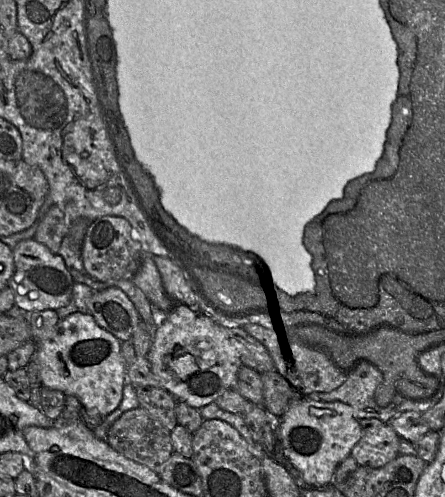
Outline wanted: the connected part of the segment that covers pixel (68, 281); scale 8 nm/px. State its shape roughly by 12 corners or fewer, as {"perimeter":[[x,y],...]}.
{"perimeter":[[33,238],[13,249],[7,287],[27,312],[58,310],[73,278]]}

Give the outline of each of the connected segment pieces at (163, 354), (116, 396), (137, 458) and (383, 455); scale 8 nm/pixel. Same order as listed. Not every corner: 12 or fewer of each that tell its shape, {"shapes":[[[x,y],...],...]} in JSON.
{"shapes":[[[183,304],[147,359],[161,388],[197,410],[242,366],[224,328]],[[76,312],[37,344],[45,387],[105,417],[123,398],[122,342]],[[145,409],[123,413],[106,442],[159,474],[174,453],[171,431]],[[376,418],[359,421],[358,466],[381,468],[400,455],[400,436]]]}

